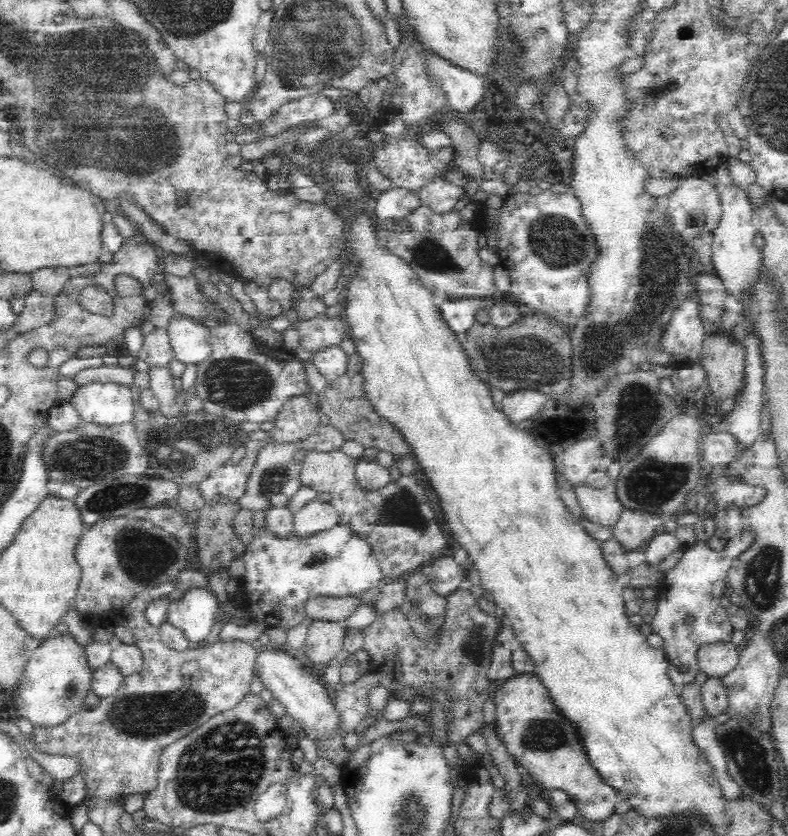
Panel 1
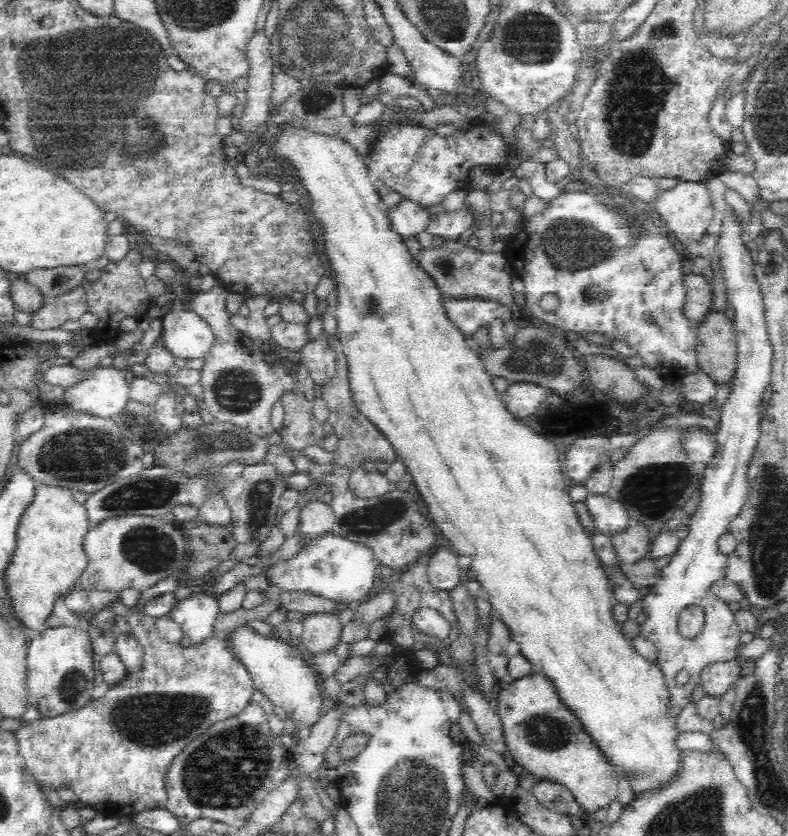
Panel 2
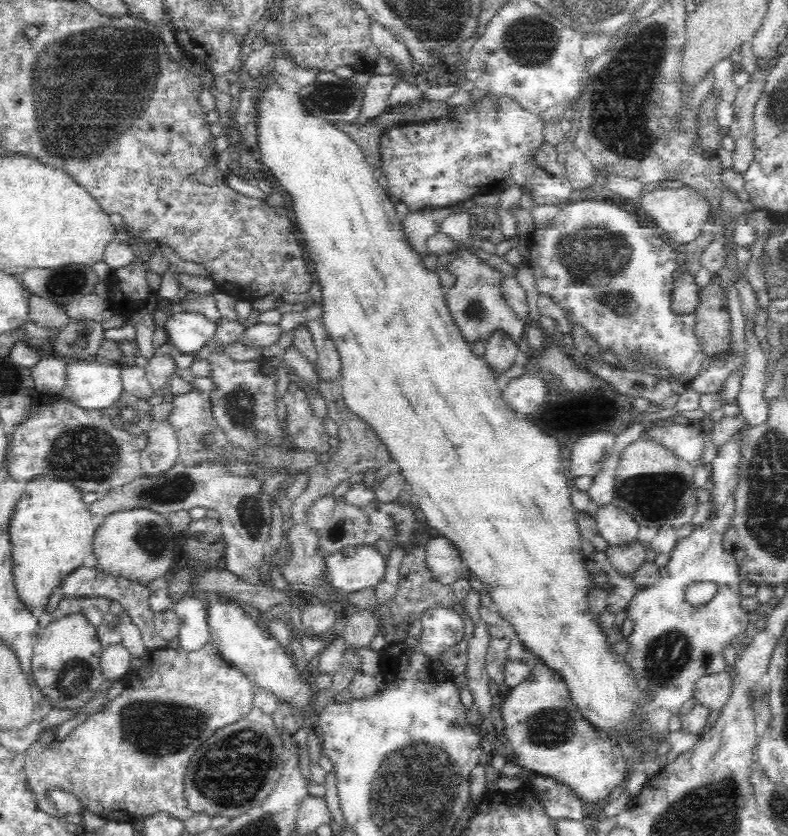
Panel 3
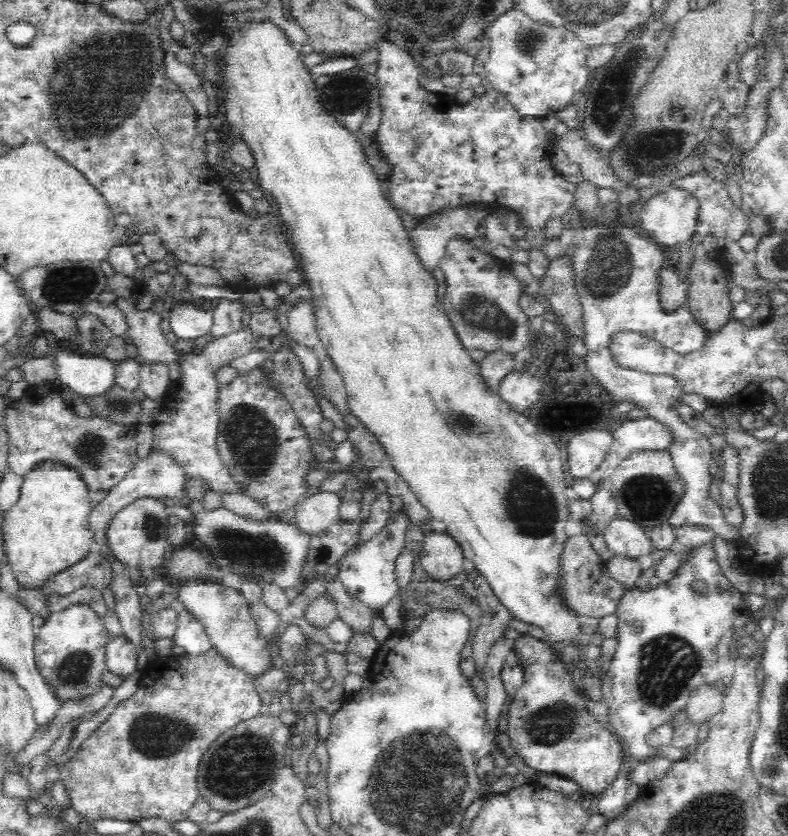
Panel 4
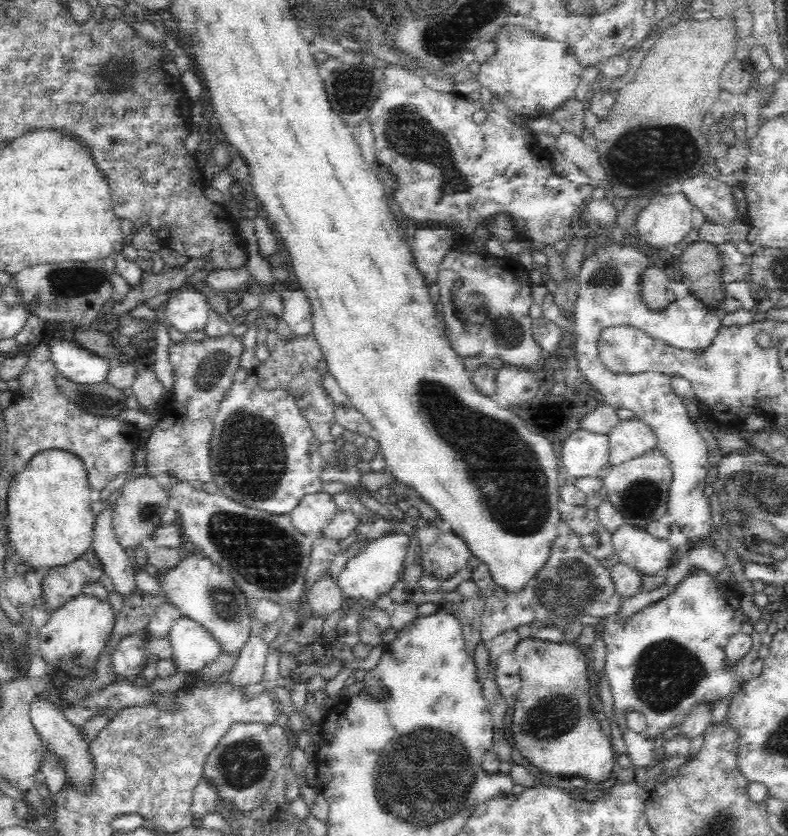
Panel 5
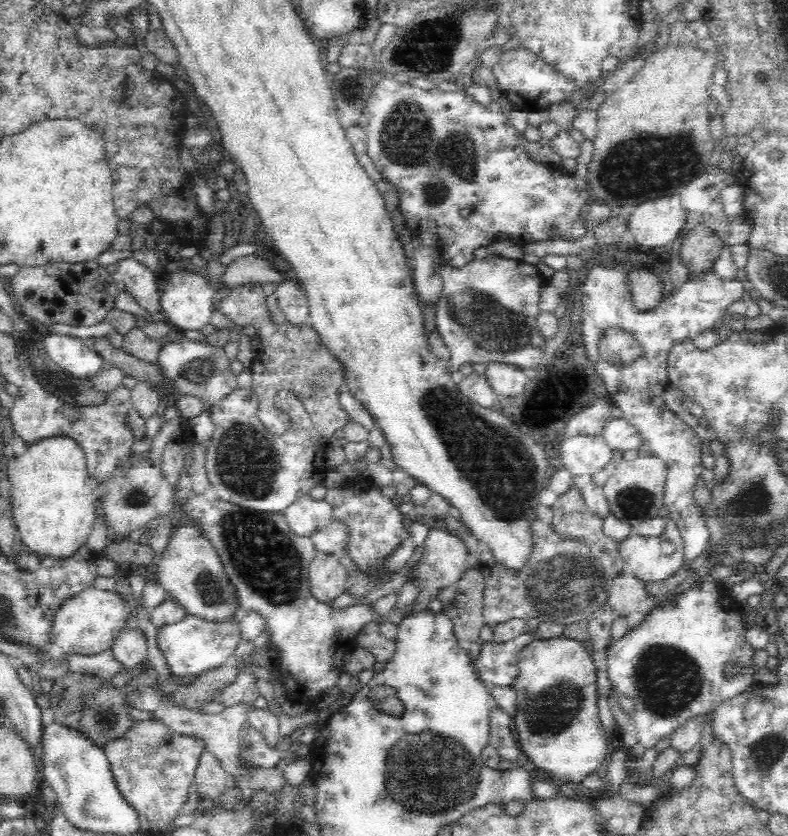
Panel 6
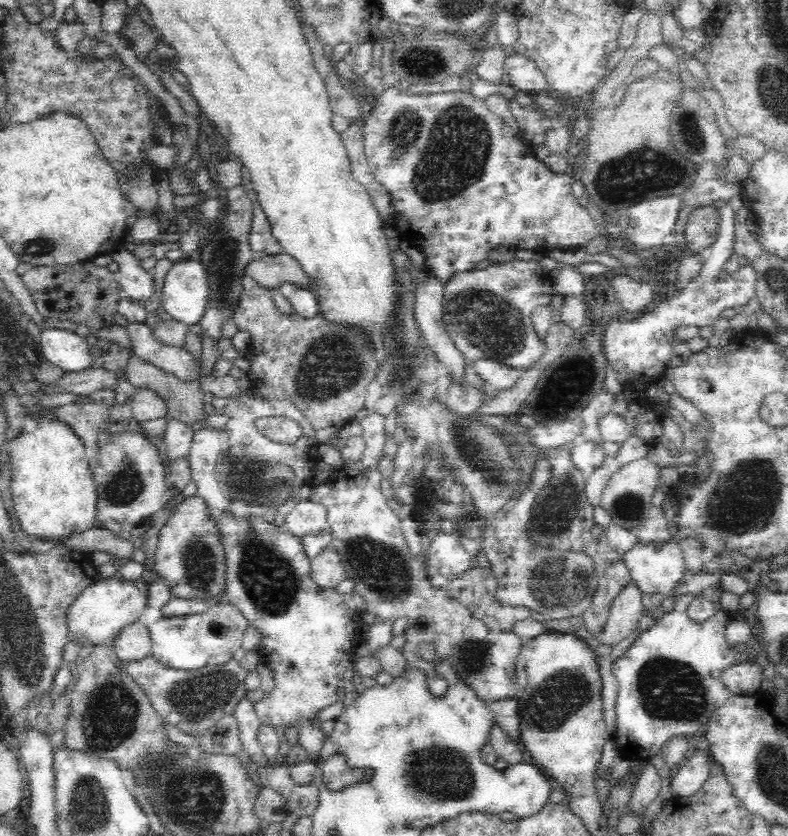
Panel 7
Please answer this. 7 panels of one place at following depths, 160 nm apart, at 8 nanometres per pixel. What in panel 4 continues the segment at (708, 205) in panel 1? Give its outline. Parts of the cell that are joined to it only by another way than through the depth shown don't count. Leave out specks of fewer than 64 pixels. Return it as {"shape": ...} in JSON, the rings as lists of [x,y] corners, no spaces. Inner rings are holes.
{"shape":[[[665,186],[643,204],[641,230],[664,246],[674,246],[678,242],[686,243],[696,234],[696,225],[699,223],[698,208],[698,199],[692,193]]]}

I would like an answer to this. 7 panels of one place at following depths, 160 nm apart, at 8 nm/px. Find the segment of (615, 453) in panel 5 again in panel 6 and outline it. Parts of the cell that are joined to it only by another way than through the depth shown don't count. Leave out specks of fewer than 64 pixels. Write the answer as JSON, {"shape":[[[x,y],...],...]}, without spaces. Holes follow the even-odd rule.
{"shape":[[[624,417],[610,419],[604,427],[602,437],[612,450],[622,454],[628,450],[640,452],[640,446],[642,446],[640,431]]]}

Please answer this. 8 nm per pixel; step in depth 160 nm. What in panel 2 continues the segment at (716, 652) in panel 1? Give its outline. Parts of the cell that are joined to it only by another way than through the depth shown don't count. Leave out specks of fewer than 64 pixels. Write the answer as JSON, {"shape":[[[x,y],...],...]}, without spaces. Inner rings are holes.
{"shape":[[[737,658],[707,664],[701,670],[699,683],[704,693],[720,700],[728,687],[740,678],[741,666],[742,661]]]}

